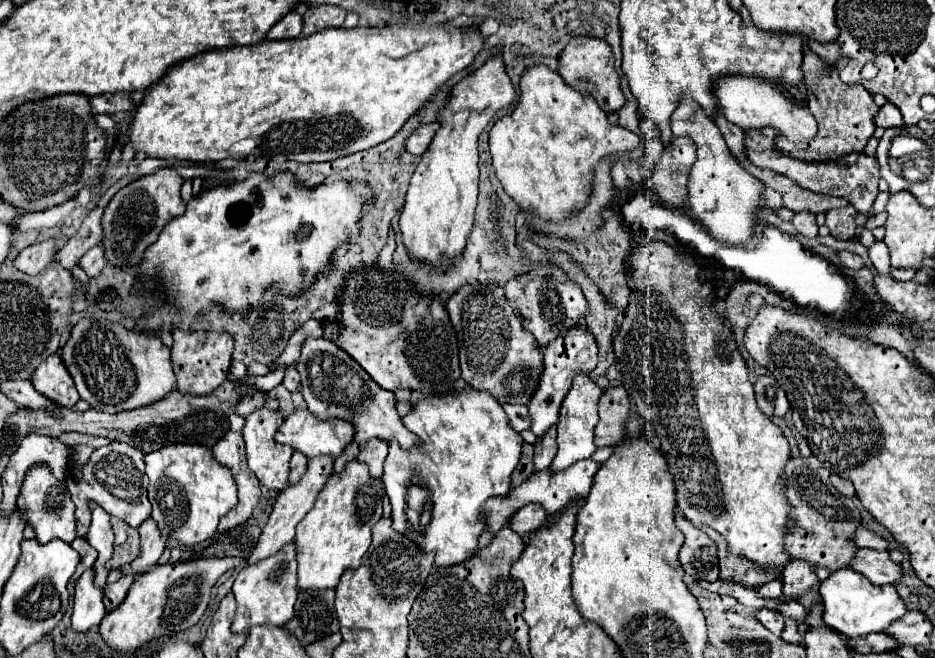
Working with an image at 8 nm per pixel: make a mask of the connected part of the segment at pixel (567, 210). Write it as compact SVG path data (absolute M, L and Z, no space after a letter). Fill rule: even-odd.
M534 65L522 73L516 107L510 115L500 117L490 129L492 167L504 191L518 203L520 209L532 211L538 217L548 217L552 221L560 221L586 205L592 191L592 171L598 159L610 153L632 151L638 147L638 143L638 135L612 123L608 113L598 107L594 97L574 91L556 71L548 69L546 65Z

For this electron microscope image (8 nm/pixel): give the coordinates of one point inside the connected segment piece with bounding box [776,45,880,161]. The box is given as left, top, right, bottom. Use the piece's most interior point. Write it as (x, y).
(845, 113)

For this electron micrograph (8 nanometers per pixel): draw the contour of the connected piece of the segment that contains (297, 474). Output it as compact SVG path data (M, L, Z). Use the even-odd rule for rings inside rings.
M294 451L294 455L292 455L292 459L290 459L290 483L294 485L294 483L298 483L300 481L300 477L304 475L304 471L306 471L306 457L304 455L300 455L298 451Z

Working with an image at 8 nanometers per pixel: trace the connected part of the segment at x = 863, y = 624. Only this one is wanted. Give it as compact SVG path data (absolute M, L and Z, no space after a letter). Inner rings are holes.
M852 569L834 571L826 581L820 583L820 595L824 605L824 623L850 639L880 633L906 613L894 585L872 585L864 575L858 575Z

